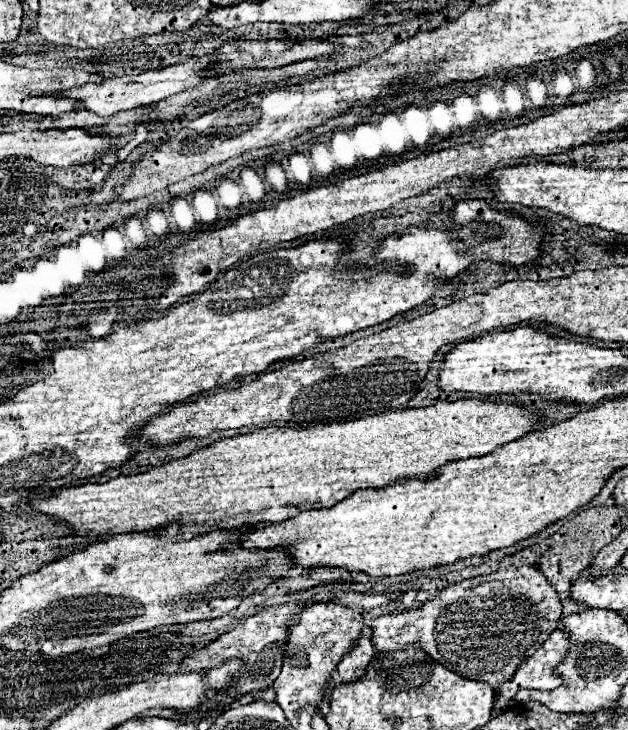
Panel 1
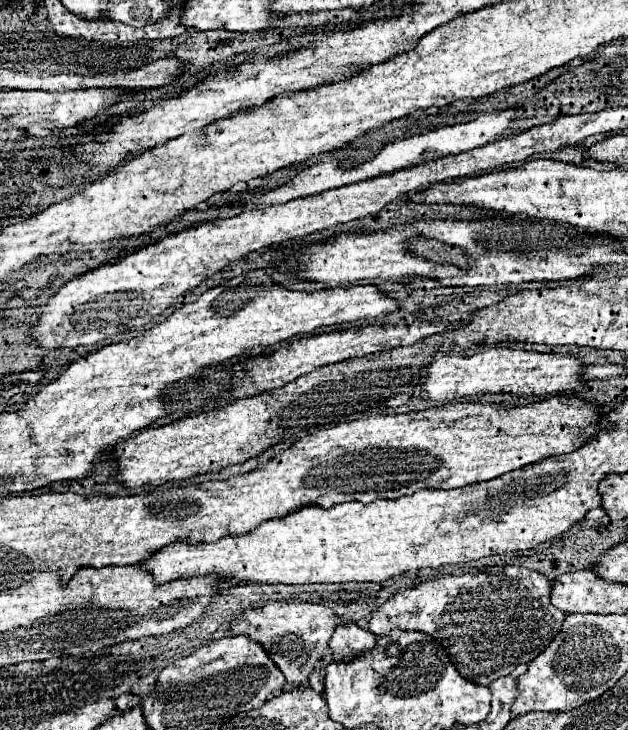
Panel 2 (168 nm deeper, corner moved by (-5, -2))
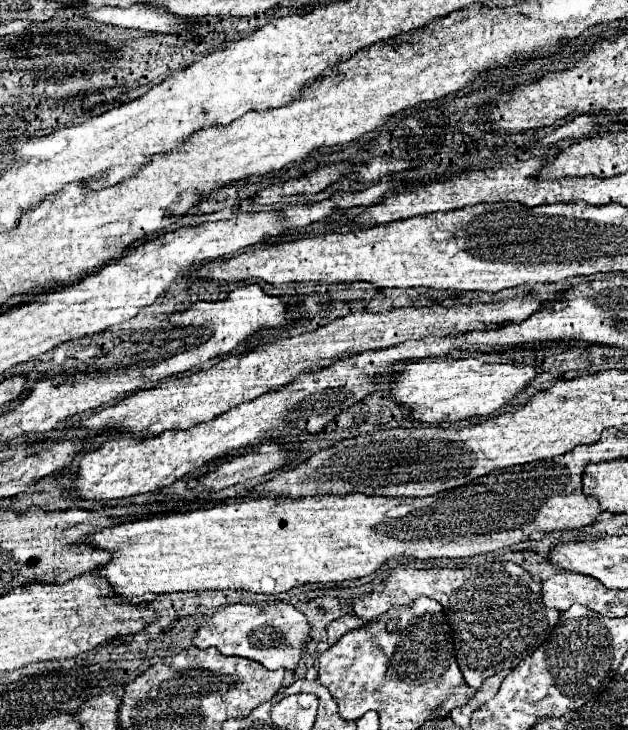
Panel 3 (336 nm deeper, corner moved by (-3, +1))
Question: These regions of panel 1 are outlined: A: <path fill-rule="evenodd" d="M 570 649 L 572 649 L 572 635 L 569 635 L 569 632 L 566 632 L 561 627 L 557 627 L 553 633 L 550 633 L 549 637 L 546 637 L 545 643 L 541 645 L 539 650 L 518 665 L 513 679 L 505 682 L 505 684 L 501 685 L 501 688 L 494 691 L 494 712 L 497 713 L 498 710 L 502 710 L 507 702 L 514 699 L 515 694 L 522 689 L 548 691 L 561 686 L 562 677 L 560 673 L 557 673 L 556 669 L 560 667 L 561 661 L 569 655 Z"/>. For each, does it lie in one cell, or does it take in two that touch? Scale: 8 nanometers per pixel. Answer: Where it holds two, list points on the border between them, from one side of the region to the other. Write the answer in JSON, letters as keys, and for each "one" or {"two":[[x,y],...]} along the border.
{"A":"one"}

